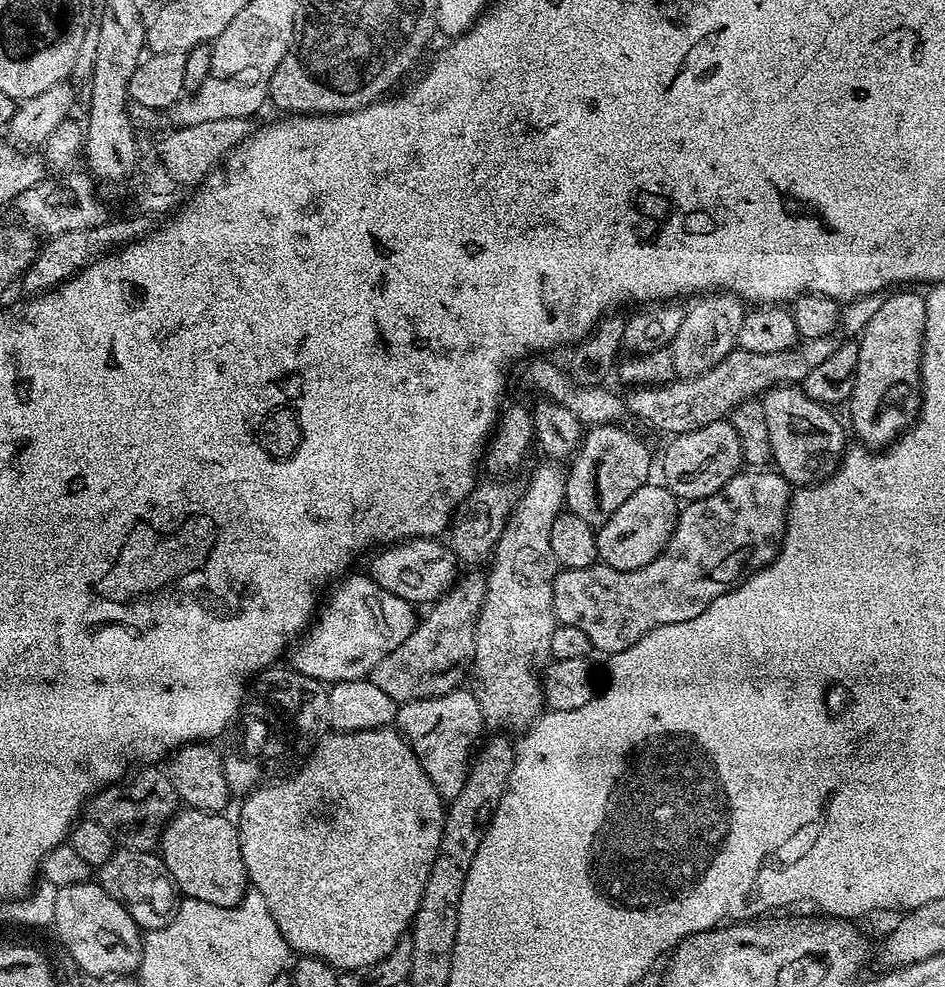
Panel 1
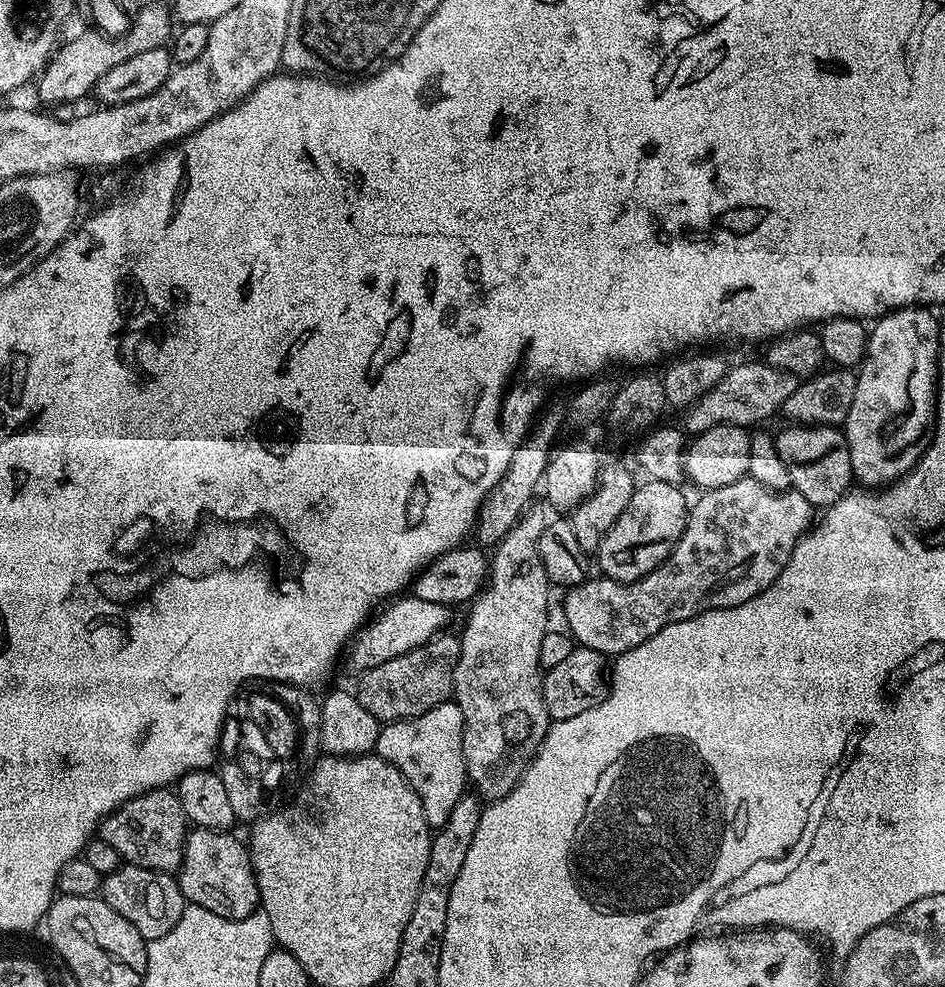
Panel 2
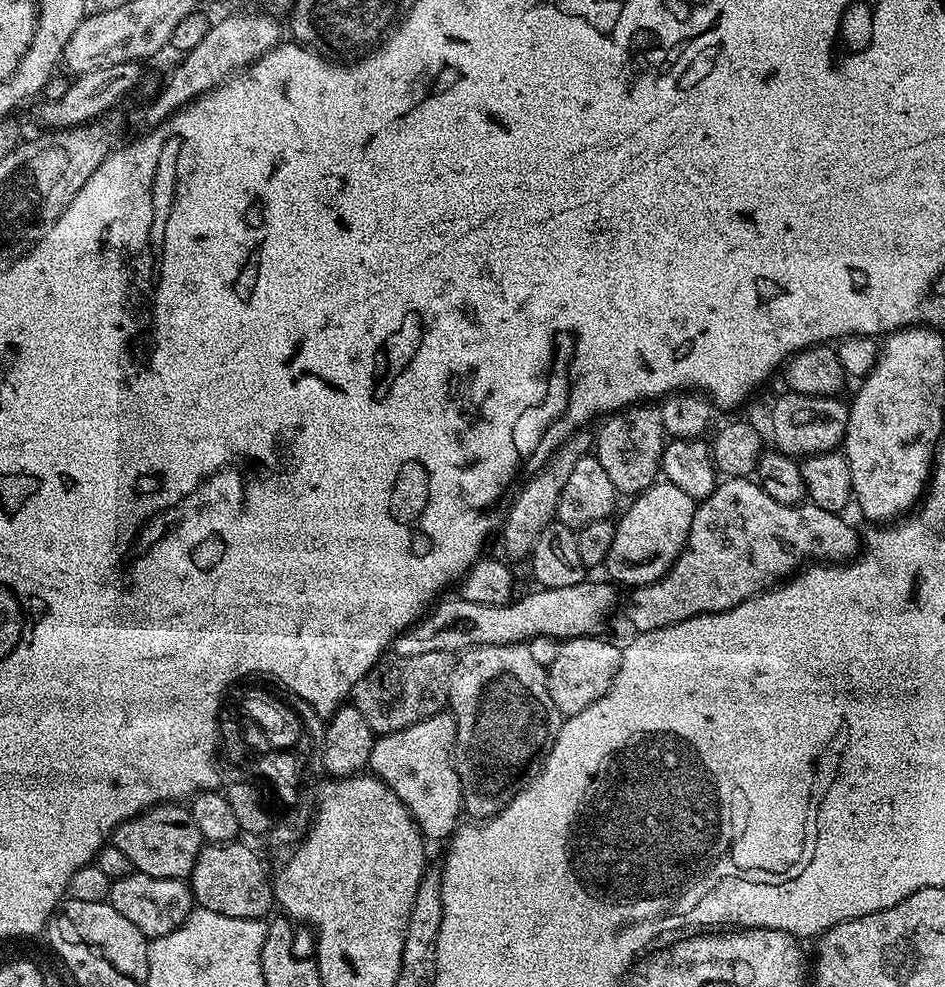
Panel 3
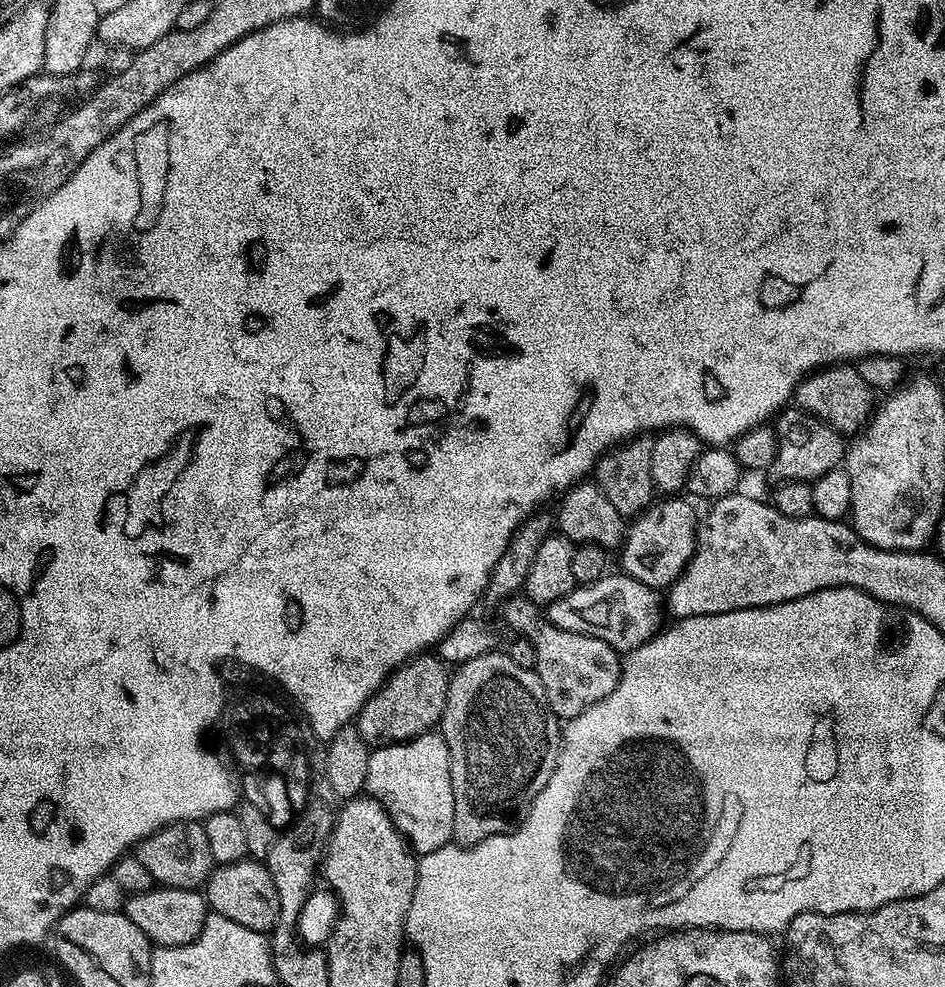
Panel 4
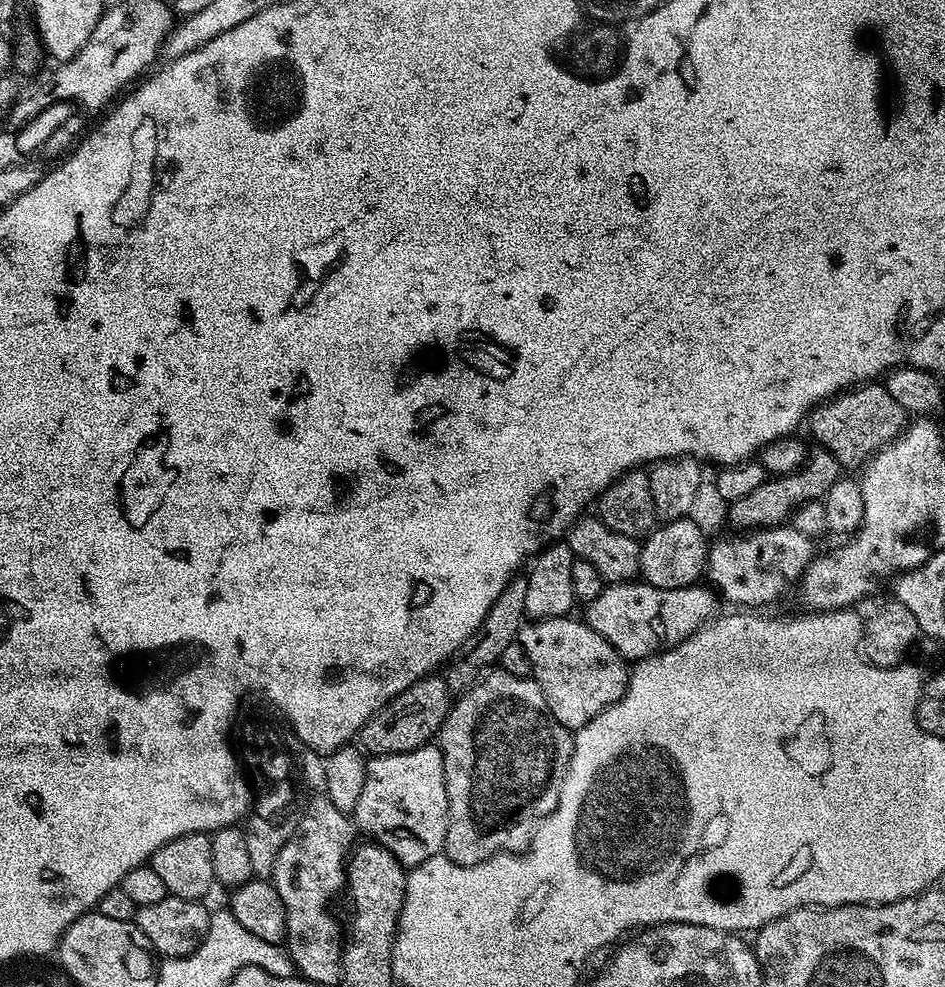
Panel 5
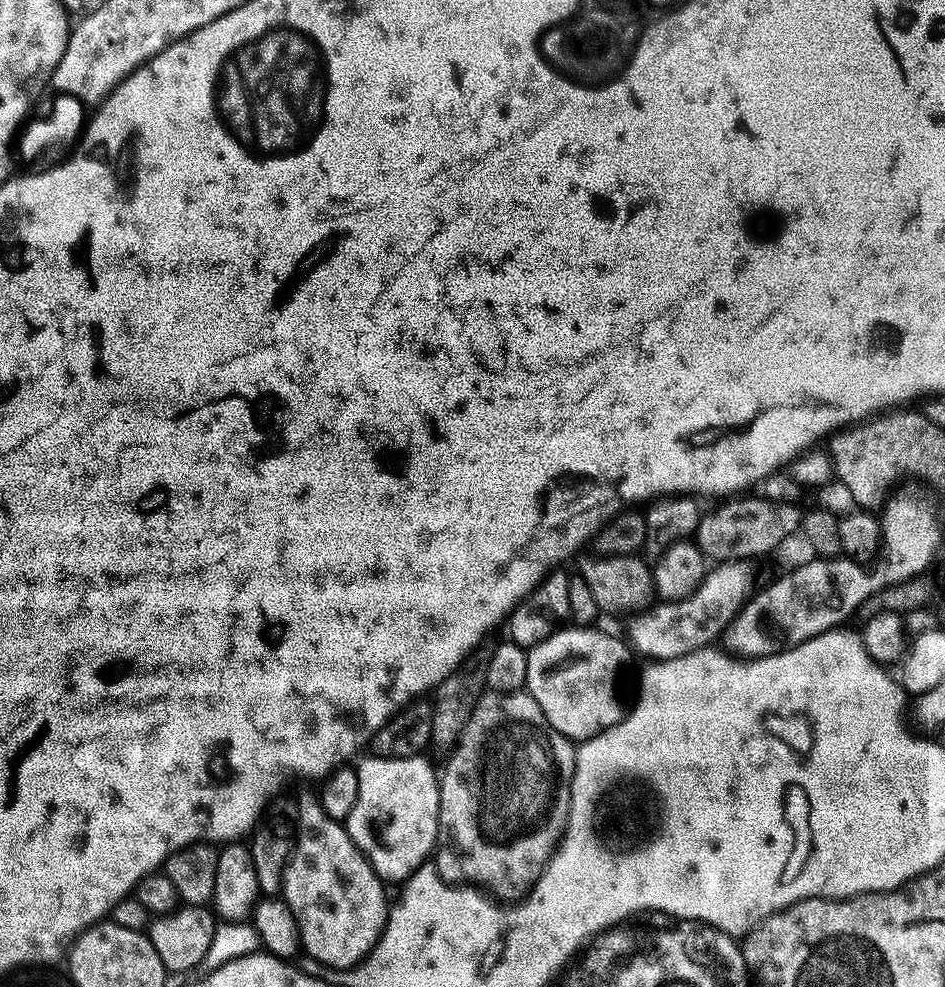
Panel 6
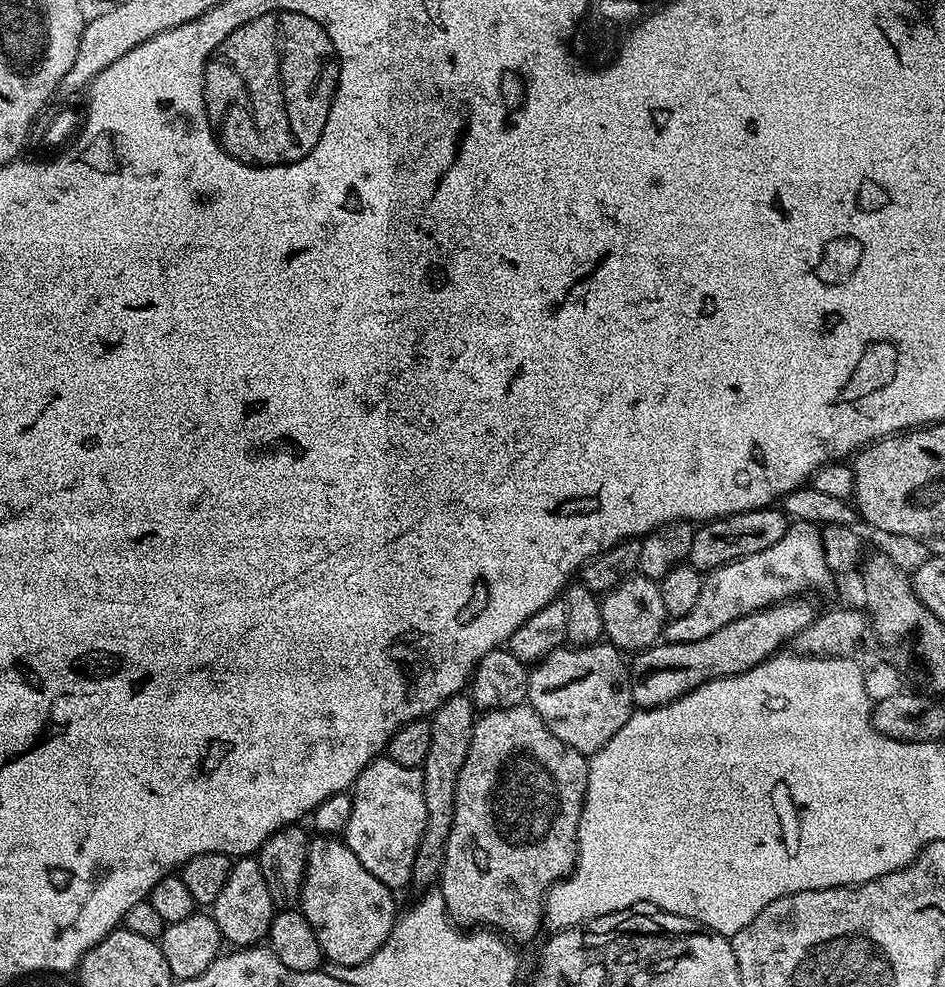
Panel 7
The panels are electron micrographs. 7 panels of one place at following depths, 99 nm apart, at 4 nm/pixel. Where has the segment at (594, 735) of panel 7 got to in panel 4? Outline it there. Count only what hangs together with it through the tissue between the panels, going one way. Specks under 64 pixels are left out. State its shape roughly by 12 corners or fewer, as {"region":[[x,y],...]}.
{"region":[[521,594],[504,620],[536,647],[534,671],[561,721],[618,686],[621,657],[551,624]]}

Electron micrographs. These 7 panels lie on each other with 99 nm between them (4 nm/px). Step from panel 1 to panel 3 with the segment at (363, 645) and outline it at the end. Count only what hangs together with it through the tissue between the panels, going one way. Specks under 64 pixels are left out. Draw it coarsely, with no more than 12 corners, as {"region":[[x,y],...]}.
{"region":[[540,588],[502,606],[433,603],[393,657],[594,636],[617,589]]}

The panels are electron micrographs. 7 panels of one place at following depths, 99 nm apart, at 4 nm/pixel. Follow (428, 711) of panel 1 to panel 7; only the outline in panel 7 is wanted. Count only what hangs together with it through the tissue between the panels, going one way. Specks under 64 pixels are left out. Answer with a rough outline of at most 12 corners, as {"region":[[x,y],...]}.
{"region":[[371,760],[344,843],[378,882],[409,887],[426,826],[421,769]]}

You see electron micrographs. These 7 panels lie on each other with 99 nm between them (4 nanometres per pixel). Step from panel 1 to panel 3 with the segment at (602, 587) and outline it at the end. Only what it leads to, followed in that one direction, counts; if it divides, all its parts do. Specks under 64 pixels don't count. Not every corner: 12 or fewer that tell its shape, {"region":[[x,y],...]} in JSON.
{"region":[[752,478],[696,505],[680,556],[628,600],[637,633],[728,613],[861,533]]}

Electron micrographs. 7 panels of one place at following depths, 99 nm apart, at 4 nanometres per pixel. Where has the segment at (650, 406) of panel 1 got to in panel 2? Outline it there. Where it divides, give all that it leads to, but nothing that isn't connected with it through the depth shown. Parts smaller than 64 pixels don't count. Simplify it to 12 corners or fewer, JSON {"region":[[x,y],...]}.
{"region":[[733,363],[683,413],[683,431],[751,429],[794,394],[795,372]]}

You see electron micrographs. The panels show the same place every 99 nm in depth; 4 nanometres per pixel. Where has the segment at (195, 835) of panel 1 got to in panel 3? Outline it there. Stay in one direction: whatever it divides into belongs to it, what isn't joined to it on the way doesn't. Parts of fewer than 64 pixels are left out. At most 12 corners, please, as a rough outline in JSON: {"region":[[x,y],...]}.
{"region":[[241,842],[204,847],[190,877],[195,903],[264,920],[273,877]]}

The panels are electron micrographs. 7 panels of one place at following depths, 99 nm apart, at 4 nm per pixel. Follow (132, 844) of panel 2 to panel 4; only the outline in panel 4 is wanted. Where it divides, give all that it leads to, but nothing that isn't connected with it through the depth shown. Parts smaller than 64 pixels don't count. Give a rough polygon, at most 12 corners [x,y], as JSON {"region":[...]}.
{"region":[[203,823],[159,828],[134,854],[165,888],[203,889],[214,867]]}

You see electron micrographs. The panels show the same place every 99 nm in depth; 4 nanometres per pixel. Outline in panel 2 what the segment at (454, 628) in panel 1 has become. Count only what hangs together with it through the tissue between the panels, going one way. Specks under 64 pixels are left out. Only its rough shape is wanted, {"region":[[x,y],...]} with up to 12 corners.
{"region":[[460,637],[359,673],[354,695],[381,722],[449,703]]}

